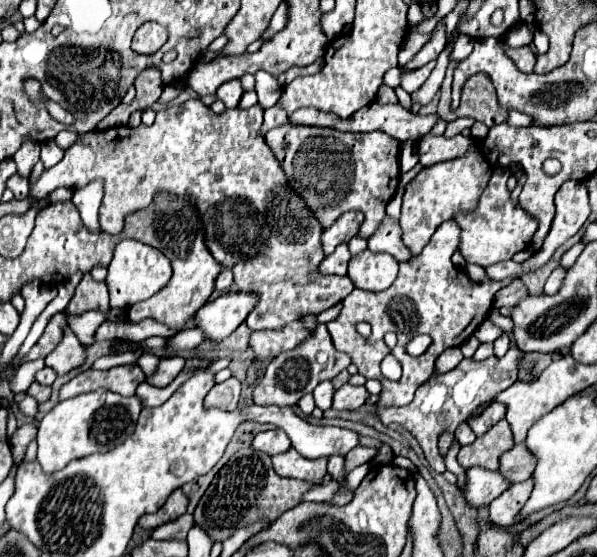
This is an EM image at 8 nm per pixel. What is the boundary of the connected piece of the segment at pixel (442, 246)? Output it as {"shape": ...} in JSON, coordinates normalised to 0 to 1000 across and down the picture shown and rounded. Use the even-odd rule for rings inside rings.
{"shape":[[[752,395],[732,409],[705,460],[688,463],[688,470],[672,470],[668,492],[662,506],[638,524],[615,524],[595,517],[578,539],[575,539],[575,557],[564,575],[551,578],[551,600],[558,607],[558,618],[568,632],[578,632],[588,639],[591,654],[598,657],[601,671],[611,679],[628,679],[642,689],[642,700],[635,707],[631,729],[652,732],[662,725],[685,725],[692,718],[692,707],[702,689],[709,689],[722,668],[725,668],[725,650],[732,639],[755,625],[755,621],[772,621],[799,585],[812,575],[829,524],[851,513],[859,501],[849,499],[839,504],[826,504],[822,510],[799,510],[792,506],[776,485],[762,481],[755,470],[755,460],[762,452],[762,442],[772,431],[772,409],[765,409],[762,395]],[[601,578],[618,578],[625,596],[618,607],[605,607],[595,592]],[[645,596],[662,596],[668,614],[658,628],[648,625],[642,603]],[[698,600],[719,600],[725,607],[722,621],[705,636],[705,639],[688,639],[682,636],[678,621],[685,610],[692,610]],[[658,632],[658,639],[672,650],[675,657],[675,675],[662,686],[652,679],[642,679],[635,654],[638,646]]]}

